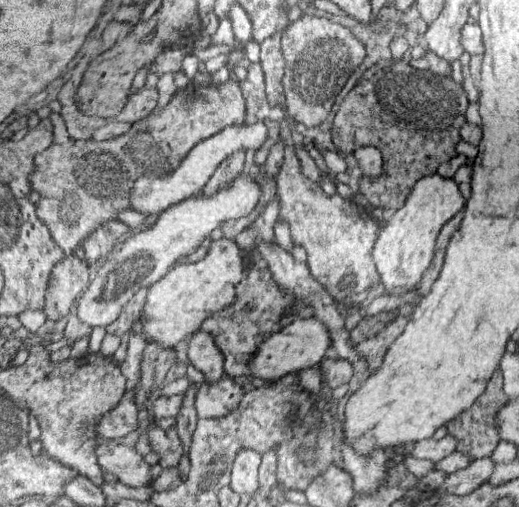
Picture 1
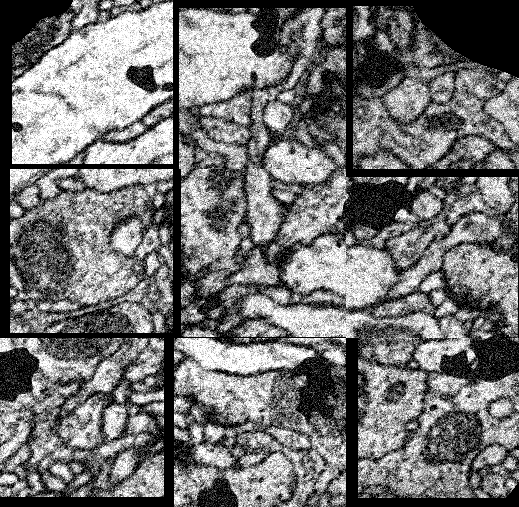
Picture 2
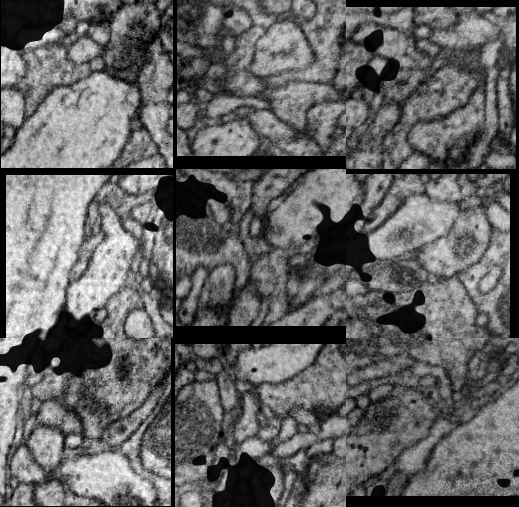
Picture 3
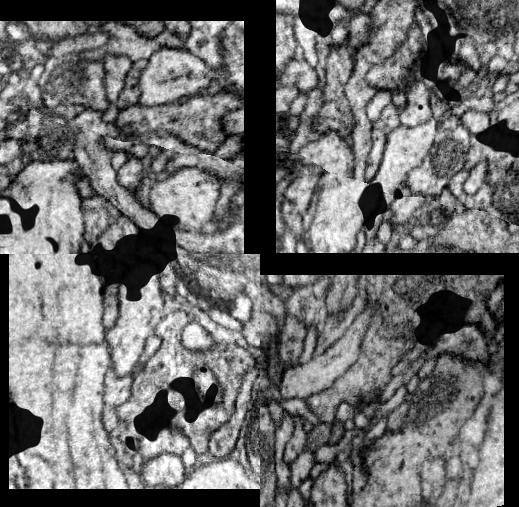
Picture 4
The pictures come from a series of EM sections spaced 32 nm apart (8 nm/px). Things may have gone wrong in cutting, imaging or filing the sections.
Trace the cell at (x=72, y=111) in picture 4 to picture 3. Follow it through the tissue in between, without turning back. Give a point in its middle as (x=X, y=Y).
(x=184, y=50)

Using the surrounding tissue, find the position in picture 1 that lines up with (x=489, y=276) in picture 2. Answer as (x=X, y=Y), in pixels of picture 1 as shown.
(x=76, y=394)

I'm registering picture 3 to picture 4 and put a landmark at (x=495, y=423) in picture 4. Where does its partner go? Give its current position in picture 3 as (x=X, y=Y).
(x=431, y=460)

